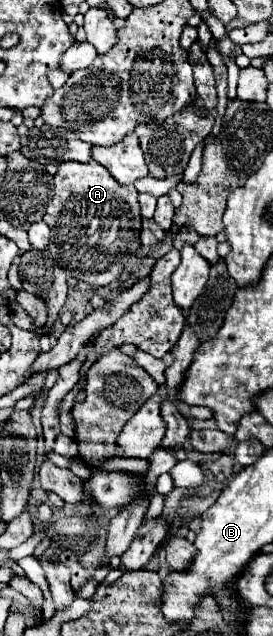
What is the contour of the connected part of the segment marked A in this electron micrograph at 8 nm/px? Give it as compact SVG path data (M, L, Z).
M61 162L55 174L55 198L49 202L43 220L51 228L49 254L67 272L67 276L93 286L107 286L121 280L123 274L135 268L139 236L141 236L141 214L139 214L139 192L135 186L121 186L99 162Z

